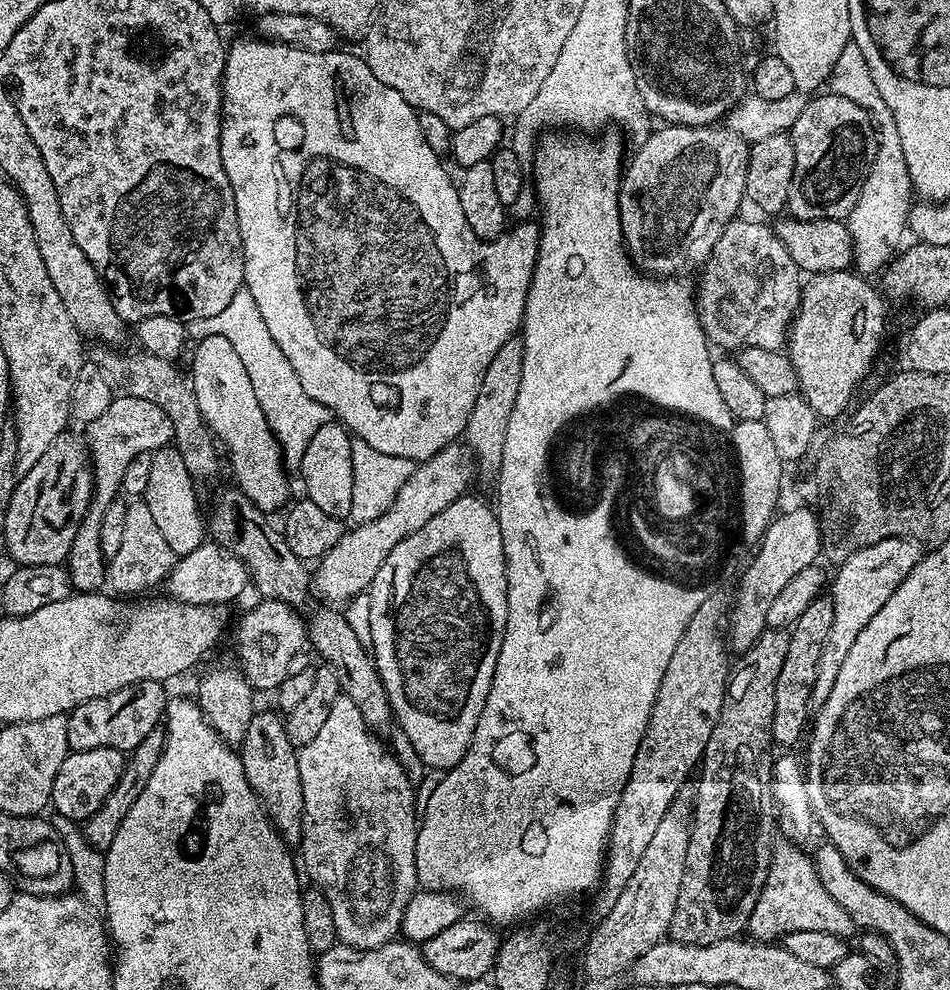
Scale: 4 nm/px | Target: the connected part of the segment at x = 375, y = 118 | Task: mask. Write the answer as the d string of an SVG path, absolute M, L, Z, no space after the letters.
M251 39L240 40L233 48L231 45L227 49L222 81L224 101L220 107L220 153L222 154L222 166L226 170L226 178L230 178L230 186L234 190L236 217L244 247L244 287L248 289L248 293L252 295L258 306L258 311L262 313L262 322L266 322L267 328L270 329L270 338L274 338L278 350L286 354L286 362L290 362L294 374L298 374L298 382L302 382L302 390L306 390L306 394L310 394L314 402L325 404L332 411L333 417L343 424L355 439L374 446L374 450L380 451L381 454L394 454L413 462L428 460L434 454L438 454L438 450L442 450L448 444L457 443L463 437L464 427L468 425L470 418L470 410L474 410L474 398L478 398L478 386L482 386L482 374L486 374L486 366L490 366L502 342L513 339L515 332L512 331L515 328L517 331L521 327L524 319L524 303L528 297L530 278L540 245L540 225L536 222L516 222L493 241L479 240L474 230L470 230L470 222L466 222L466 214L462 214L462 202L458 202L458 187L453 177L452 180L448 177L447 170L440 165L441 157L434 150L430 150L422 134L420 117L416 109L409 106L406 98L398 94L398 90L390 90L386 82L378 82L378 78L374 78L370 66L363 58L359 55L351 56L350 53L343 52L343 50L310 54L306 50L298 50L285 44L275 44L273 40Z

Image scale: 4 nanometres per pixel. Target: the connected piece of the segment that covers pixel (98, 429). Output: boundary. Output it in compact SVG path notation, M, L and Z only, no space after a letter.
M117 395L86 426L86 447L92 469L92 505L89 506L84 521L78 526L78 534L74 534L74 544L70 546L70 554L66 561L68 577L77 593L95 592L106 584L106 561L102 554L102 542L98 542L98 526L102 524L102 514L106 514L106 506L117 499L121 491L122 474L126 474L126 466L134 462L134 458L143 452L153 453L158 446L173 443L172 423L161 408L154 402L146 402L146 398Z

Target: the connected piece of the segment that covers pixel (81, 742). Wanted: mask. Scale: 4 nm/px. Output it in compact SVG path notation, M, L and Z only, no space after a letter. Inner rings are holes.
M147 680L114 690L102 698L82 702L67 713L68 729L66 738L73 752L113 748L130 754L165 719L168 710L169 693L164 693L165 685L158 680Z

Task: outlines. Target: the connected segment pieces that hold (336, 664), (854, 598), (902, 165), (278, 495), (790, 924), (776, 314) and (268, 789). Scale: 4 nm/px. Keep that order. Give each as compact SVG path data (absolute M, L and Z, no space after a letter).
M324 606L324 609L322 609L321 612L316 612L312 617L310 615L307 617L307 643L310 645L311 651L313 653L316 651L317 654L324 659L321 661L323 661L327 667L334 670L334 674L338 678L338 686L340 687L342 695L346 698L350 698L350 702L354 702L354 706L358 706L358 711L362 714L362 722L366 722L368 727L372 729L373 733L383 733L385 730L391 728L394 723L392 707L390 706L390 698L386 694L386 686L378 674L375 661L370 655L369 649L358 640L357 635L354 634L348 621L344 617L343 611L337 610L337 612L335 612L332 608L335 607Z
M895 536L882 542L868 544L862 550L850 554L843 564L835 569L836 577L830 580L830 599L834 606L834 622L830 626L830 634L826 634L826 642L822 646L822 654L818 658L812 704L819 706L826 702L830 690L834 690L834 678L838 678L838 670L842 670L842 662L846 662L846 654L850 654L850 646L854 646L854 638L866 630L866 622L890 602L890 594L898 590L898 586L908 577L910 570L918 566L922 558L922 545L917 540Z
M850 42L842 50L842 54L838 54L838 60L832 67L830 92L833 96L858 102L862 110L870 113L872 122L876 125L874 162L858 194L858 202L854 202L846 221L852 239L855 271L865 278L872 278L876 271L877 275L897 255L898 249L905 243L904 232L906 236L909 231L908 215L914 203L910 170L906 166L906 153L902 150L902 138L898 134L894 114L890 114L890 106L882 102L882 94L878 94L878 86L874 86L874 78L870 78L870 66L866 66L866 57L856 44Z
M204 334L192 356L190 383L198 402L198 410L202 410L202 418L208 423L213 437L222 448L224 443L228 451L226 464L232 467L235 487L265 514L272 514L275 508L283 509L289 500L288 480L284 477L286 465L280 443L274 438L266 416L258 406L254 386L250 386L250 378L246 375L246 366L242 366L238 354L234 354L234 346L230 346L226 338Z
M783 843L772 845L772 861L766 882L748 919L747 931L752 932L751 939L757 942L776 942L802 930L818 930L843 938L850 937L851 932L855 933L858 927L822 884L813 857L808 852L804 853L799 843Z
M743 218L731 220L718 238L711 256L704 261L700 274L696 310L700 313L700 325L708 335L709 345L716 347L717 344L720 348L733 350L781 350L785 347L788 330L792 327L792 317L800 305L802 273L794 258L790 258L790 250L786 250L769 225L767 228L764 224L747 224Z
M257 711L248 723L246 738L239 745L238 755L246 782L254 790L254 794L264 805L264 813L268 815L276 833L289 846L299 845L302 834L302 778L298 774L298 752L290 742L284 729L284 721L275 711Z

